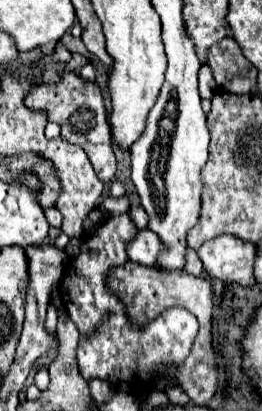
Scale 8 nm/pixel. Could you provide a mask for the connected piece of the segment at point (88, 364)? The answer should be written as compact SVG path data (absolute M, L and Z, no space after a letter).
M128 212L106 218L94 232L84 236L80 244L80 254L68 260L68 266L60 280L64 306L80 330L78 368L82 378L100 378L130 394L134 394L136 390L146 390L148 384L154 380L158 366L184 362L198 334L196 316L184 308L164 310L164 314L160 314L142 328L130 324L132 320L128 318L126 306L118 302L120 298L112 294L106 278L112 268L128 262L126 246L128 242L132 242L132 238L136 238L136 234L138 228Z

